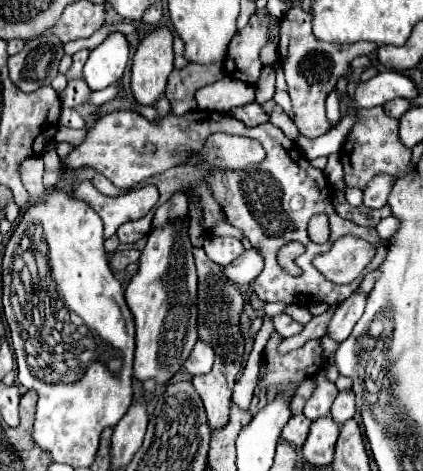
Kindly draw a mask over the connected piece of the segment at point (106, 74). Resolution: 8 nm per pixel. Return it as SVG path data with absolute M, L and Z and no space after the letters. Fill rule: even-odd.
M111 33L99 47L95 47L83 67L83 81L95 91L115 83L127 67L127 39L123 33Z

